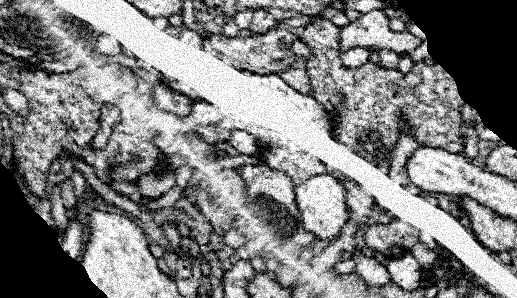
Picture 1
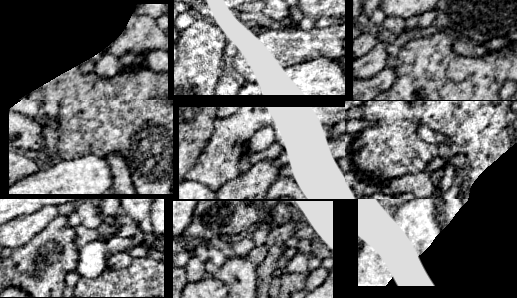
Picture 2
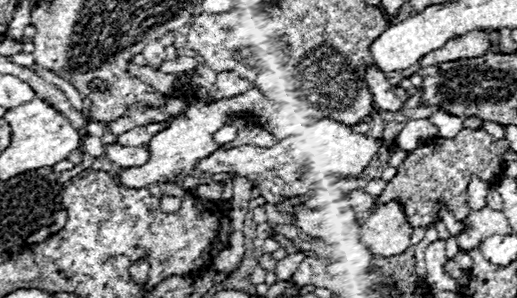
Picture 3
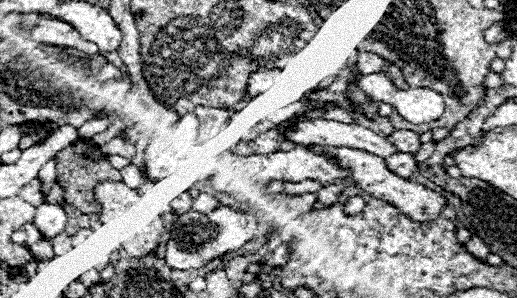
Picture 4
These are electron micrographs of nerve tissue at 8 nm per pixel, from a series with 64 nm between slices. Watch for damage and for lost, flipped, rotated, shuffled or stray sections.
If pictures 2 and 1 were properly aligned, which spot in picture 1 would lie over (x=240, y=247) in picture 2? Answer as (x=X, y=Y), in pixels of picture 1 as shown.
(x=239, y=240)

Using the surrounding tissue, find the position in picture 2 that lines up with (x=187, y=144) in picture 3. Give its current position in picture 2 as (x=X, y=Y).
(x=324, y=85)

